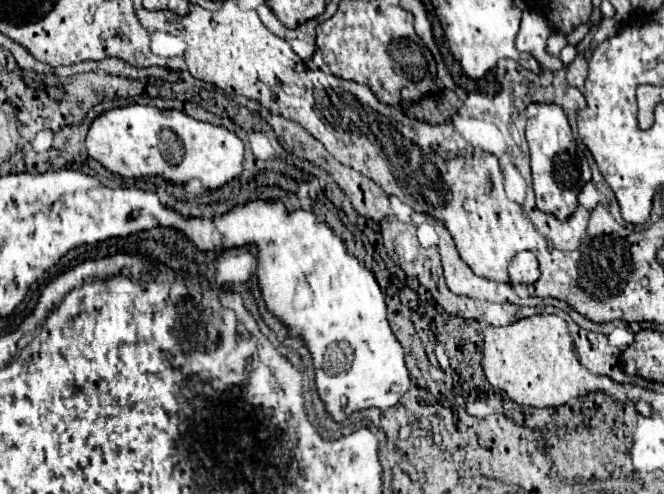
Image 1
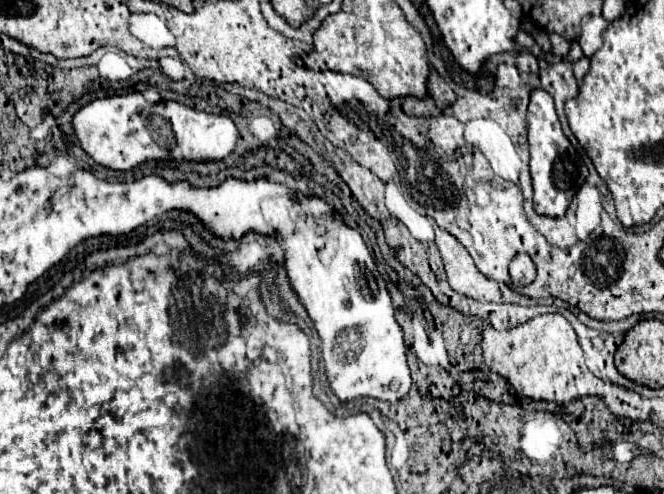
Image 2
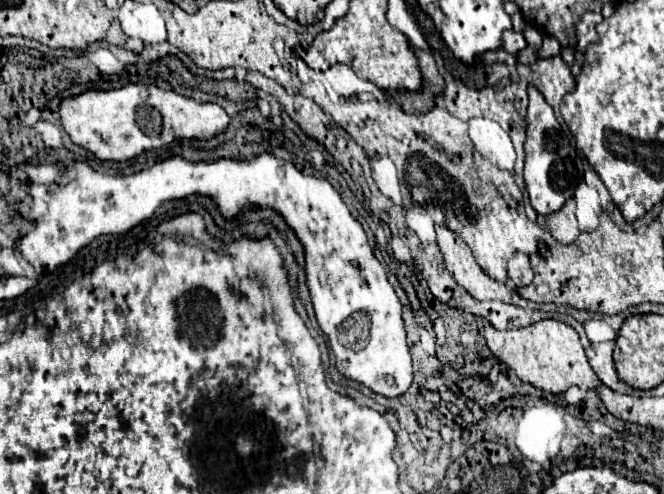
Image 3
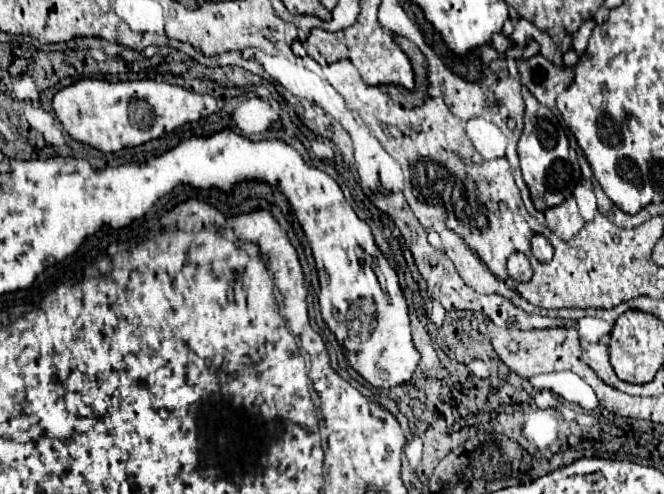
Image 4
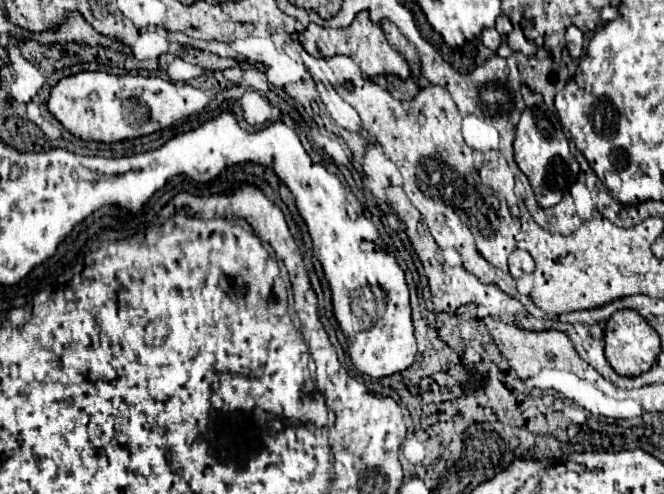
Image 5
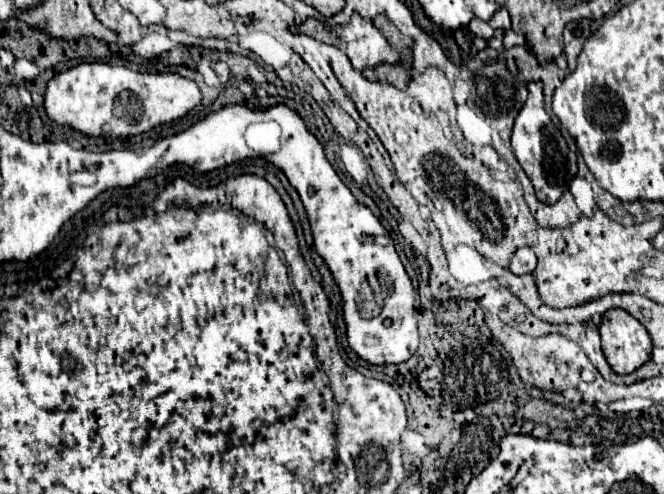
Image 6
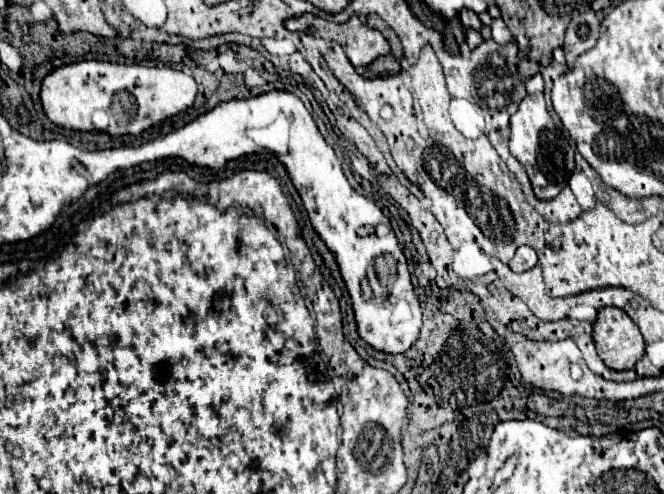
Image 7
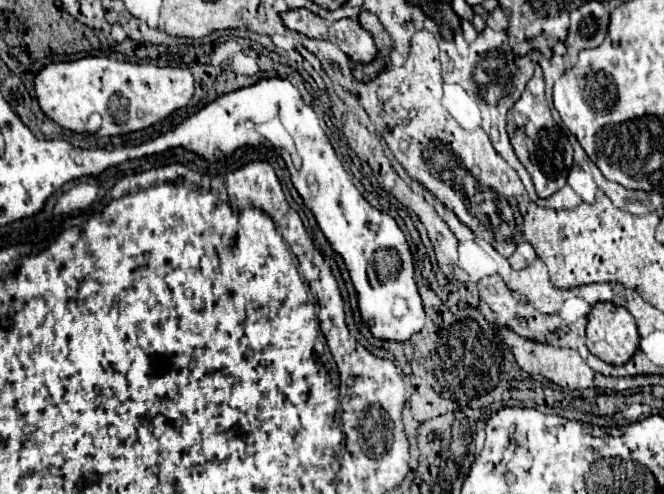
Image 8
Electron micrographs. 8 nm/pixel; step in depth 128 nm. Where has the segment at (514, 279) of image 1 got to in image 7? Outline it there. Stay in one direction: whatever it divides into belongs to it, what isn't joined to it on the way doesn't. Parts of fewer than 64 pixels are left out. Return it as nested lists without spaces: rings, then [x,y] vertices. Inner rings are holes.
[[[520,246],[508,266],[510,266],[510,270],[514,270],[514,272],[526,272],[526,270],[534,268],[536,262],[538,262],[536,252],[534,252],[530,246]]]

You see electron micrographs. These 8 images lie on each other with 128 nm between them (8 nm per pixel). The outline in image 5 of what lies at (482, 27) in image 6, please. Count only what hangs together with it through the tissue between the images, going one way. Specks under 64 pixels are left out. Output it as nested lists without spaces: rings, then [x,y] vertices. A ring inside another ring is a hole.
[[[486,28],[484,32],[482,32],[482,36],[480,36],[480,40],[482,40],[482,44],[486,46],[486,48],[490,48],[490,50],[498,50],[498,46],[500,46],[500,34],[496,32],[496,28]]]

